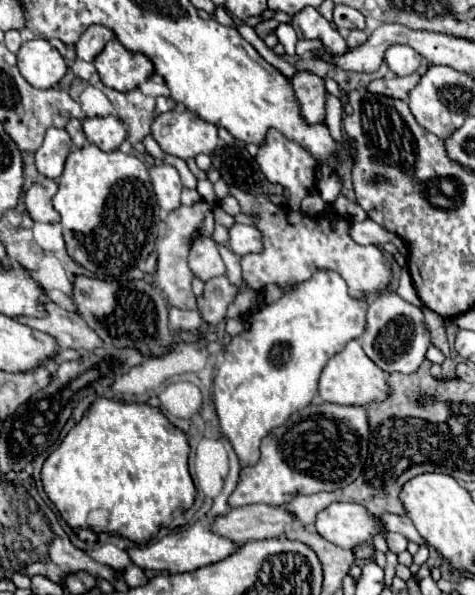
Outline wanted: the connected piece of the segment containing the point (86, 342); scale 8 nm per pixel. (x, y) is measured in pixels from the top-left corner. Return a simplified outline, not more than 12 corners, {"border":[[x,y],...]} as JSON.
{"border":[[41,298],[43,318],[19,316],[59,348],[93,350],[99,336],[73,312]]}

